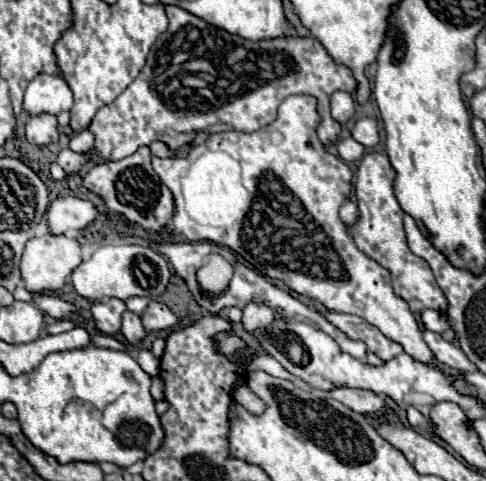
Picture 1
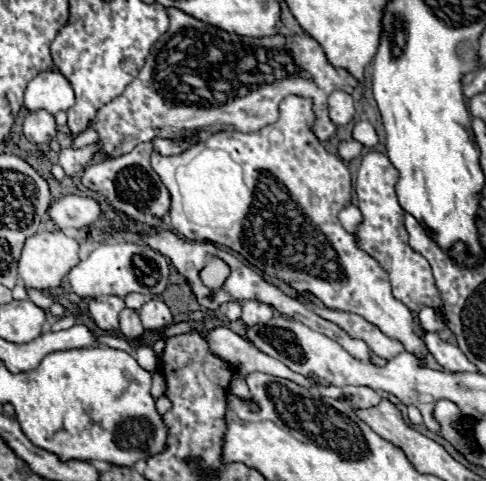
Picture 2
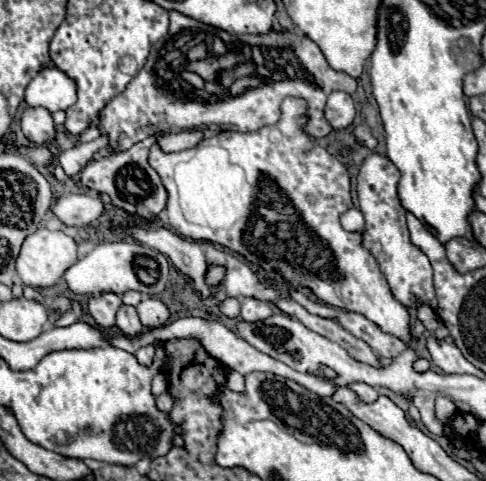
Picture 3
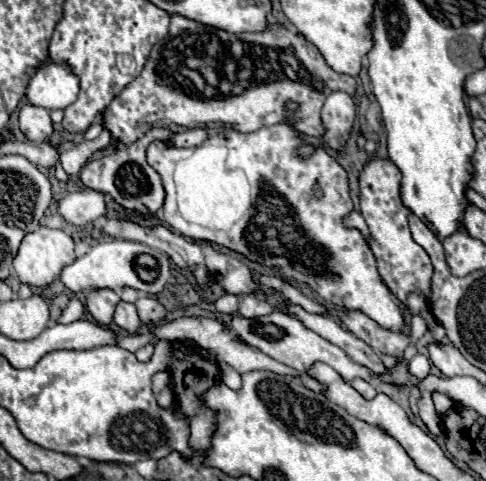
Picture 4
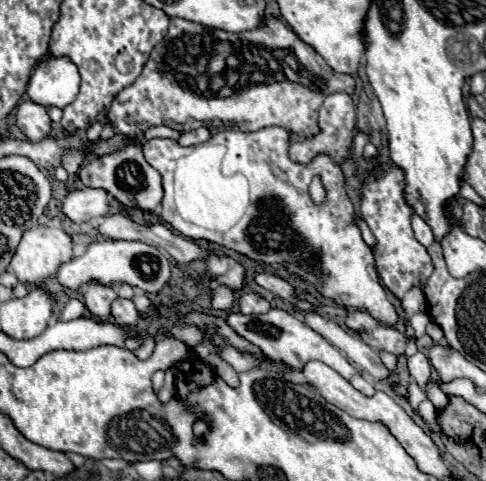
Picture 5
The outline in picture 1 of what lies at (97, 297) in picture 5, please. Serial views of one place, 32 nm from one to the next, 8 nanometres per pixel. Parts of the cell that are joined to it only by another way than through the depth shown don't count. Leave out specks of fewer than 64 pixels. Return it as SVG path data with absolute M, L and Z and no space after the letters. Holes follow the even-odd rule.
M106 298L100 302L92 302L90 306L96 328L102 330L104 334L116 336L120 332L120 316L126 310L126 304L118 298Z

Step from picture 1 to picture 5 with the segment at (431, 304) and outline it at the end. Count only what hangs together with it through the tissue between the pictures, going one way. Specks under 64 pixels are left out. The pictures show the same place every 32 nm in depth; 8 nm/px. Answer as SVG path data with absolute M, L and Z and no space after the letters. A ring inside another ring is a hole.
M388 166L388 168L376 168L374 172L370 172L362 188L362 218L370 226L374 238L378 240L374 250L376 270L384 286L396 298L402 298L412 286L426 284L428 276L432 274L432 260L426 248L414 238L414 230L412 230L414 208L408 206L406 202L404 186L406 186L404 170L398 166Z

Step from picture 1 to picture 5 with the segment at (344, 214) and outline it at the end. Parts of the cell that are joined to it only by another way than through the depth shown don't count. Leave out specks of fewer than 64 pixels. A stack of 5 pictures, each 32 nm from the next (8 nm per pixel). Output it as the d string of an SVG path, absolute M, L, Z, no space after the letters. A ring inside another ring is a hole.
M355 216L354 222L358 224L358 227L362 231L362 237L365 243L373 250L374 246L376 245L376 240L369 229L368 225L365 223L363 219L358 216Z

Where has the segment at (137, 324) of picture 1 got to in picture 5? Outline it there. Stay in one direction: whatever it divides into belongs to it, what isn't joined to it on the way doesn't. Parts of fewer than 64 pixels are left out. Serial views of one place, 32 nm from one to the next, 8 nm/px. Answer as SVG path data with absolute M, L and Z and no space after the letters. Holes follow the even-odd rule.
M116 298L112 302L112 316L120 326L128 326L128 328L134 328L138 322L138 312L132 300L126 300L126 298Z

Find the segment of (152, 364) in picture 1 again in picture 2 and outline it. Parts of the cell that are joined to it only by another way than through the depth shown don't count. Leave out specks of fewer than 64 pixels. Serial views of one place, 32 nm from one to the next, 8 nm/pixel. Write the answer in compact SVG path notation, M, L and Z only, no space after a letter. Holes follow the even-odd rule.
M142 346L138 348L138 364L146 370L154 370L156 368L156 352L152 350L152 346Z

